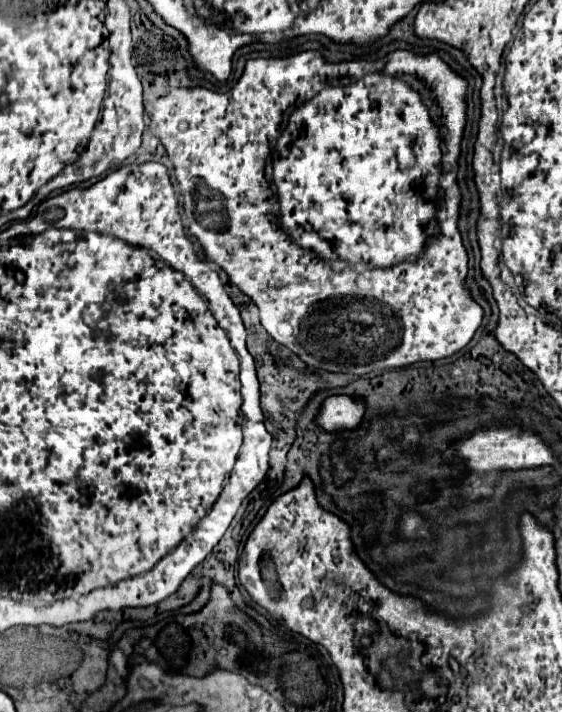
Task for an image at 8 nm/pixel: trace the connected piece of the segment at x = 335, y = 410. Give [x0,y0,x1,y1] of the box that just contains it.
[315,396,367,432]

